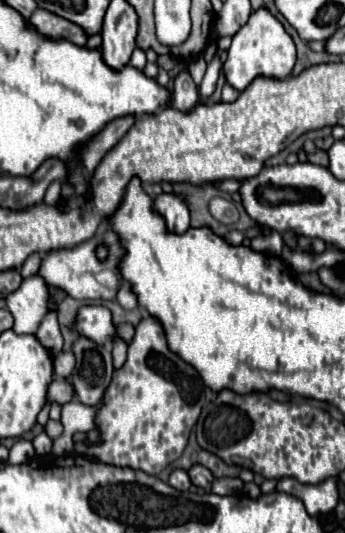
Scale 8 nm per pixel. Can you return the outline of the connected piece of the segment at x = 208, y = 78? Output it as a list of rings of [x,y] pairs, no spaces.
[[[216,56],[210,64],[208,64],[208,70],[198,86],[198,92],[200,92],[200,104],[208,104],[210,102],[210,96],[212,92],[216,90],[216,82],[218,82],[218,76],[220,76],[220,68],[222,68],[222,62],[220,58]]]

